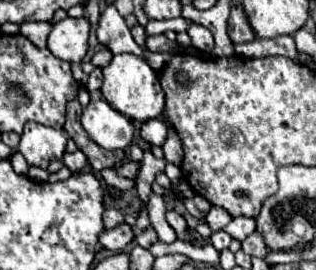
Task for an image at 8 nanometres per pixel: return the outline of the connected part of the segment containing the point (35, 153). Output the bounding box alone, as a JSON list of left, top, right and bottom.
[19,121,67,169]

